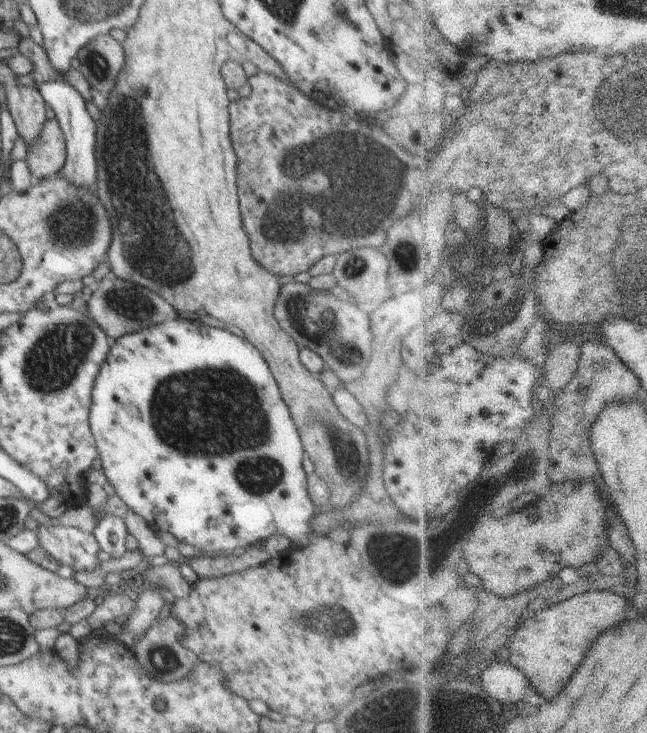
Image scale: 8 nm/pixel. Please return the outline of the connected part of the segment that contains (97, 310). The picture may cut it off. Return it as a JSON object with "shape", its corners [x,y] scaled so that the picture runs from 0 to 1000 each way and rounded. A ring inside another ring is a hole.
{"shape":[[[165,378],[147,387],[145,398],[133,413],[139,434],[145,435],[155,447],[159,447],[159,452],[173,465],[223,446],[229,447],[236,442],[263,437],[275,431],[277,427],[238,397]]]}

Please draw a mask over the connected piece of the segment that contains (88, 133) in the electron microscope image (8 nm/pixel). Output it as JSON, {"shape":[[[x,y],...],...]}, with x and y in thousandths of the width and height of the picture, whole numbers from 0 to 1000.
{"shape":[[[83,108],[77,113],[62,116],[59,123],[73,145],[83,151],[100,188],[104,211],[99,226],[93,232],[94,240],[107,247],[113,255],[145,259],[148,256],[148,218],[145,218],[148,166],[136,153],[131,136],[104,109],[99,109],[99,115],[93,115],[94,111]]]}

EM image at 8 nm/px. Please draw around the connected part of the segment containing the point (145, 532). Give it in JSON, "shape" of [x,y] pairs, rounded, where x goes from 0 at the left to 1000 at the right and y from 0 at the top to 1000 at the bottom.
{"shape":[[[201,694],[192,709],[196,724],[213,737],[226,763],[253,757],[257,735],[243,729],[215,701]]]}

